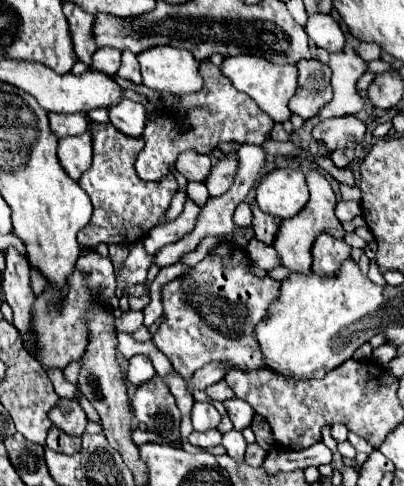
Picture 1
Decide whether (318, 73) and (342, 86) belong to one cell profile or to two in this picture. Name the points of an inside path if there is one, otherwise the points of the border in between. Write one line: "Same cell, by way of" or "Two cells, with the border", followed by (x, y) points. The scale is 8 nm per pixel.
Two cells, with the border (319, 115), (319, 110), (321, 110), (323, 106), (329, 104), (329, 102), (332, 100), (332, 70), (329, 68), (328, 64)

